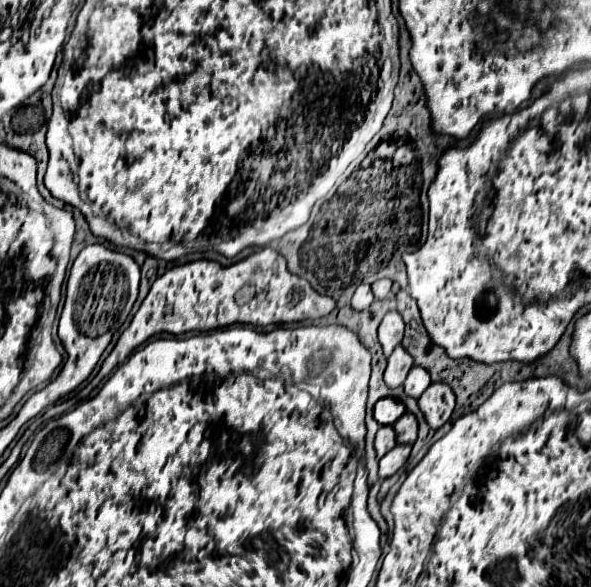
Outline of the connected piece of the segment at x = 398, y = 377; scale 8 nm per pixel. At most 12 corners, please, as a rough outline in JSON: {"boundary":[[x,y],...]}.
{"boundary":[[401,345],[389,355],[385,383],[403,385],[413,359]]}

